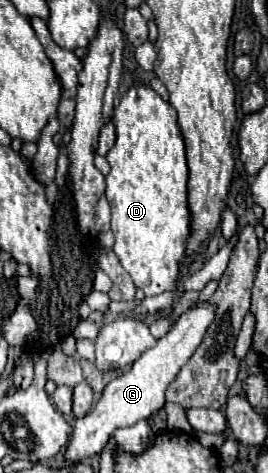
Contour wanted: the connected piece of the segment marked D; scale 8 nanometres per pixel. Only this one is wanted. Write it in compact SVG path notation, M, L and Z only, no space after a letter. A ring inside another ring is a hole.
M139 84L121 96L113 112L113 124L117 140L105 156L111 166L105 176L105 196L113 216L113 252L135 286L147 296L157 296L173 288L189 236L187 160L177 110L153 88Z

